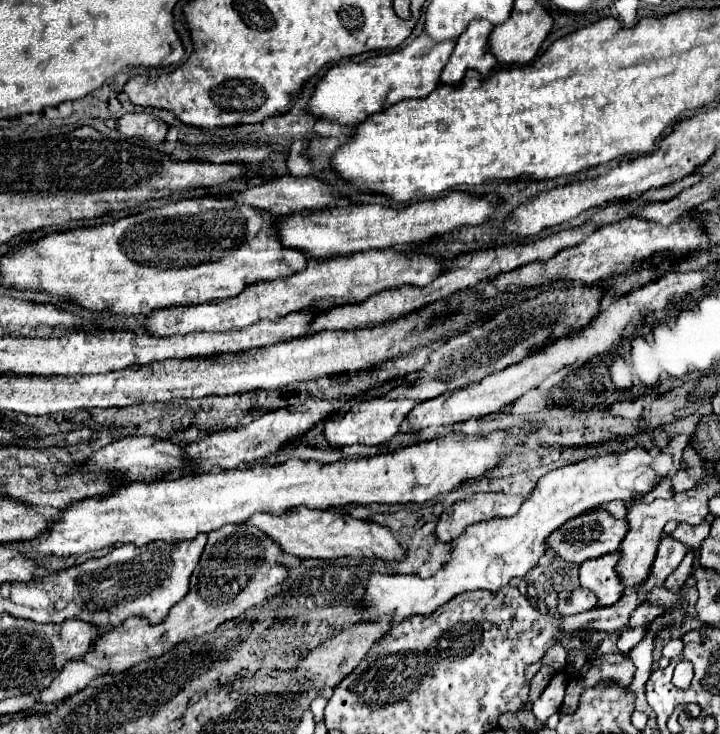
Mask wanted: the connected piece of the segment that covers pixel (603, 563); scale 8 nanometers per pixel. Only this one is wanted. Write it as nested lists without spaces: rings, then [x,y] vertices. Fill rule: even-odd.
[[[614,552],[596,560],[586,560],[580,566],[580,586],[596,592],[598,606],[612,606],[622,596],[624,584],[614,570],[618,560],[620,552]]]

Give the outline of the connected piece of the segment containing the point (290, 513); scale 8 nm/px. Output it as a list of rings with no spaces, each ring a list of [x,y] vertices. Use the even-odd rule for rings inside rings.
[[[304,506],[286,510],[280,516],[258,514],[246,520],[248,526],[262,530],[270,540],[274,540],[282,552],[292,554],[296,558],[340,558],[340,556],[356,556],[356,558],[382,558],[382,560],[400,560],[404,558],[404,550],[392,536],[390,528],[354,520],[348,514],[338,514],[334,510],[308,510]]]

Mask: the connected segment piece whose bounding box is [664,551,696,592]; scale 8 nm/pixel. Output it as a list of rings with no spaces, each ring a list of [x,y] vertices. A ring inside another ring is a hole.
[[[689,551],[678,568],[666,578],[664,586],[672,592],[679,592],[681,587],[691,575],[693,570],[692,564],[695,559],[695,552]]]

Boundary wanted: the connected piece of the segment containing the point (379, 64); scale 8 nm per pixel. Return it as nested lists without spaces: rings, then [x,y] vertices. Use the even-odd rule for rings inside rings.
[[[422,32],[416,40],[412,40],[402,50],[372,56],[360,64],[356,62],[342,62],[328,70],[328,76],[316,86],[308,110],[316,118],[336,120],[344,126],[356,126],[366,120],[370,114],[380,112],[400,100],[406,98],[426,98],[438,84],[440,74],[454,50],[452,40],[434,42],[426,32]]]

